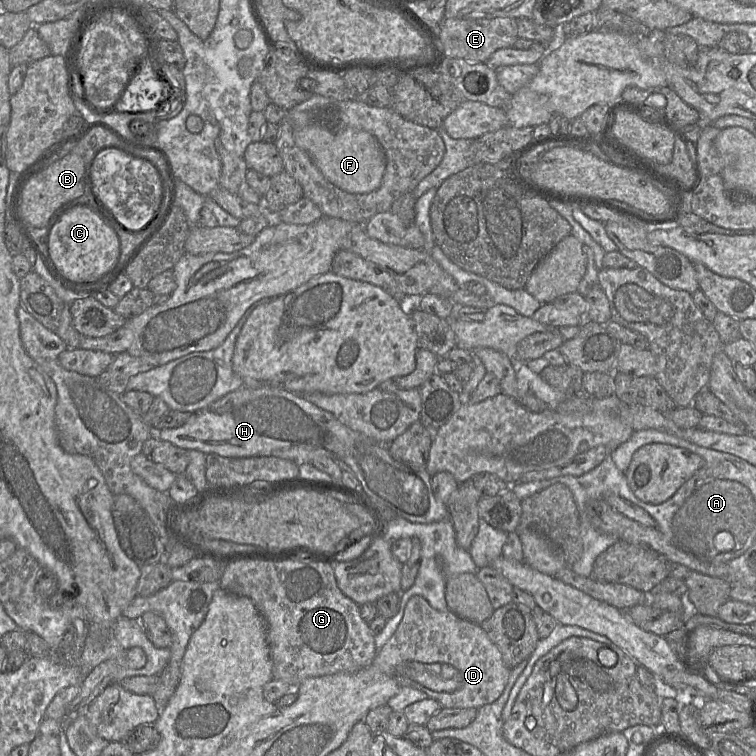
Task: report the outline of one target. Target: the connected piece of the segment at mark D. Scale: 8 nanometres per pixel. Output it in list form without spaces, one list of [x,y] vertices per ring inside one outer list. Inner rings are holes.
[[[412,596],[396,631],[377,651],[371,666],[394,679],[400,687],[412,687],[436,700],[442,708],[476,708],[491,704],[502,694],[511,669],[503,662],[497,646],[480,624],[459,617],[450,610],[442,612],[430,606],[421,596]]]

